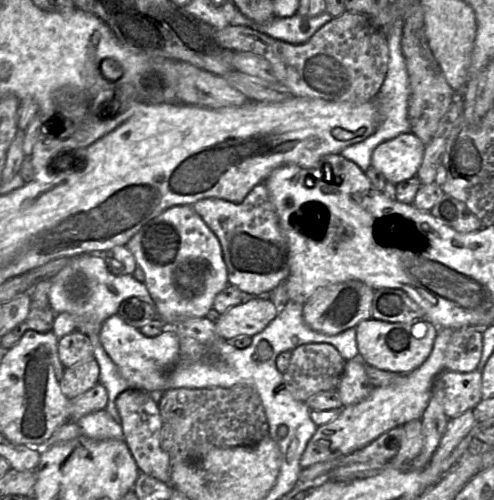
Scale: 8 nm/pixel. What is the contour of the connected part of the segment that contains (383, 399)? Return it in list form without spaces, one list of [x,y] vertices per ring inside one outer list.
[[[439,328],[428,358],[415,370],[404,374],[397,383],[374,387],[360,402],[341,409],[339,416],[318,426],[300,458],[300,465],[306,468],[363,448],[381,434],[406,422],[420,419],[432,396],[432,385],[436,376],[445,370],[444,357],[449,340],[456,329]]]

